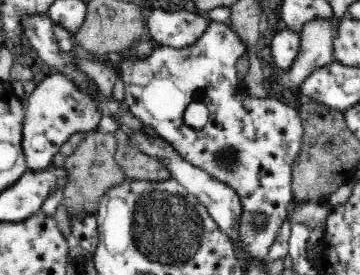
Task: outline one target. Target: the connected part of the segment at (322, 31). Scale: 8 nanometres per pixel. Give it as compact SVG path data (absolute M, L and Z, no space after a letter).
M316 17L306 23L300 33L300 52L287 70L276 75L276 83L279 83L282 89L298 89L316 68L332 62L335 33L336 22L332 19Z

